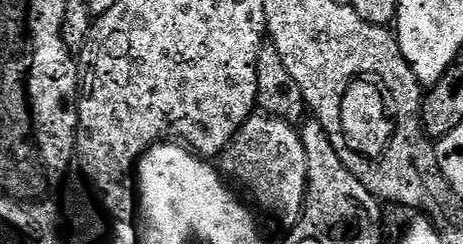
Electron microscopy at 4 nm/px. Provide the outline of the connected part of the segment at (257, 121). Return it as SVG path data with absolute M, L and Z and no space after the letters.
M254 113L237 131L235 138L227 144L219 156L219 167L226 180L238 183L269 215L282 219L286 225L292 225L301 218L305 209L305 192L307 185L307 153L303 153L301 132L292 122L278 119L275 115Z

